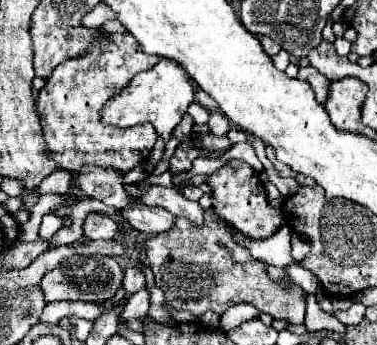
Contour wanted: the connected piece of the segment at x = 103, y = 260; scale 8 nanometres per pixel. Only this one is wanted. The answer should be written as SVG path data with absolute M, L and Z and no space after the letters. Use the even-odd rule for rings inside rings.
M71 256L61 262L55 270L47 272L41 280L41 290L47 302L55 300L85 300L85 302L105 302L115 296L123 282L123 270L113 256Z

